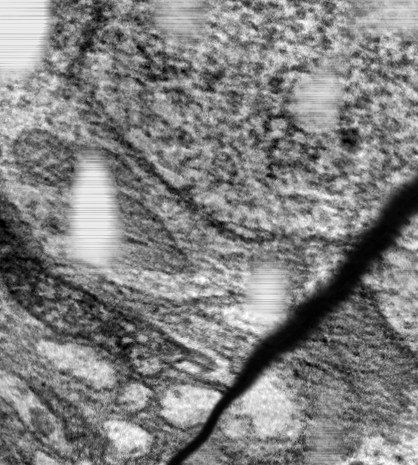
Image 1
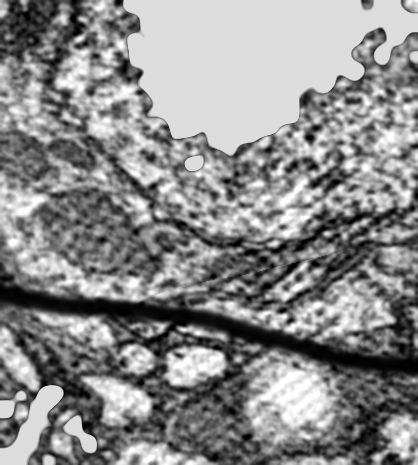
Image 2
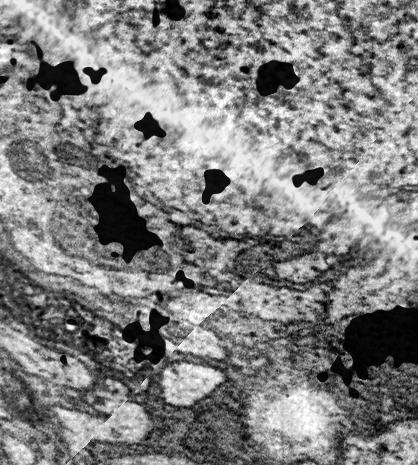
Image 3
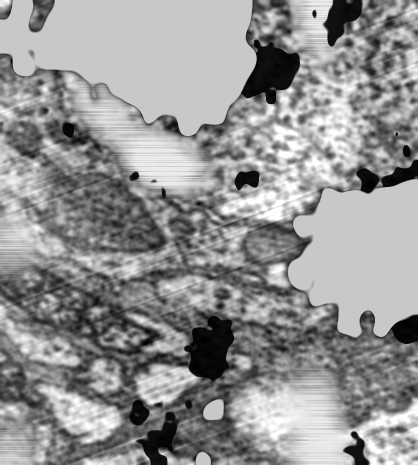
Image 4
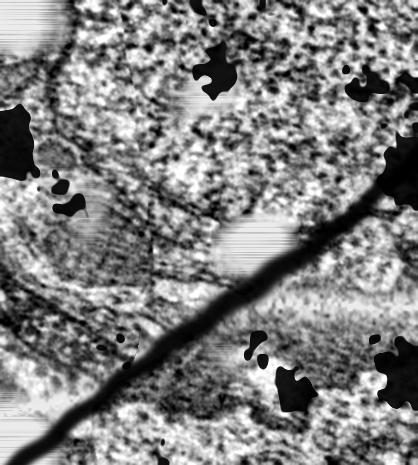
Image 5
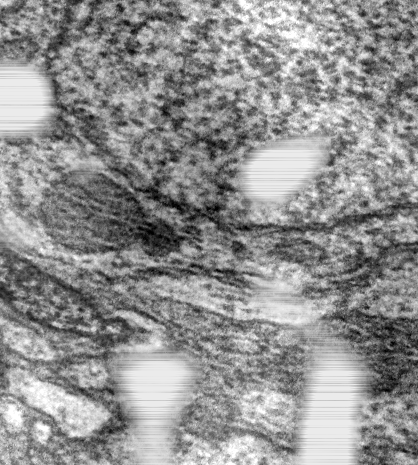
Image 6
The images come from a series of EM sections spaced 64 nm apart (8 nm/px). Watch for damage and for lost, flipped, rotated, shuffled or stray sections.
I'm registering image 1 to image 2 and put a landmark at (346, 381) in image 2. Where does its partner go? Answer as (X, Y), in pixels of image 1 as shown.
(310, 388)

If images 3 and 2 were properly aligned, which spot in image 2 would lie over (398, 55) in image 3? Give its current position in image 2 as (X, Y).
(402, 66)

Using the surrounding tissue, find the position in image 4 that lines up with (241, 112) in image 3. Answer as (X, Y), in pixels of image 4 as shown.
(261, 107)

